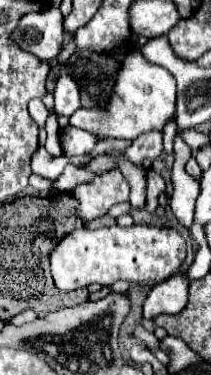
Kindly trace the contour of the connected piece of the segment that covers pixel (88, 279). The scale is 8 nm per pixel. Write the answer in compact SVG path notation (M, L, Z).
M111 226L111 228L79 228L69 232L49 254L55 286L63 292L85 288L93 282L107 286L117 280L131 284L155 284L169 278L185 260L185 240L177 230L155 226Z

